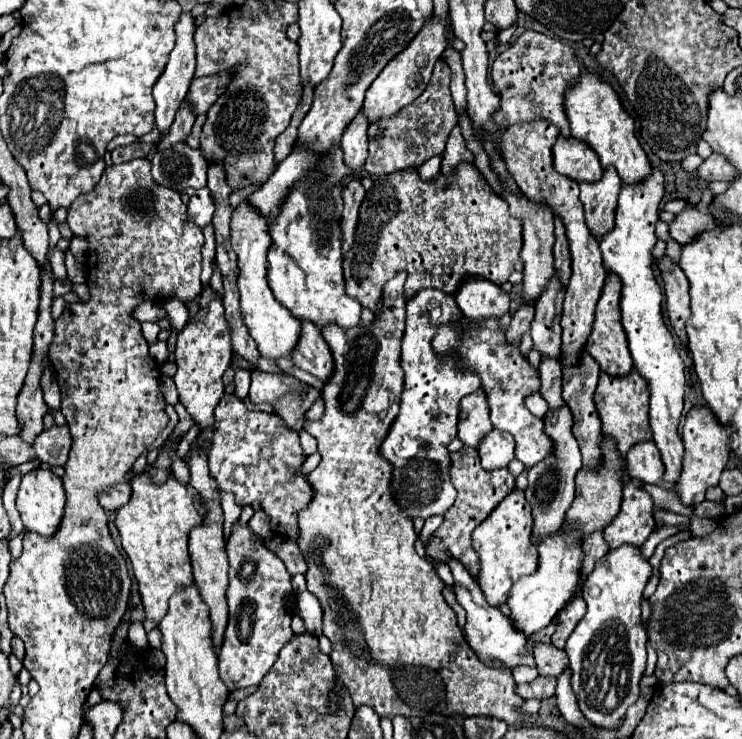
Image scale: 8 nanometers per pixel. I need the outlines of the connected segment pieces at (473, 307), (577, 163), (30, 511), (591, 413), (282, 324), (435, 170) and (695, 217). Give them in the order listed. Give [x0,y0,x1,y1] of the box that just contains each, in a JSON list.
[[455,279,509,321],[553,137,603,181],[17,469,63,537],[563,351,601,467],[231,199,301,359],[419,155,441,179],[669,209,715,245]]

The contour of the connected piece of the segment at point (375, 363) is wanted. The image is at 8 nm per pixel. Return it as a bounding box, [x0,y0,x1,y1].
[297,273,523,723]

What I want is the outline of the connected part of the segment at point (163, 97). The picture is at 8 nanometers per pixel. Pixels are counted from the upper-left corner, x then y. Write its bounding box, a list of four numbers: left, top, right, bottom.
[153,13,195,139]

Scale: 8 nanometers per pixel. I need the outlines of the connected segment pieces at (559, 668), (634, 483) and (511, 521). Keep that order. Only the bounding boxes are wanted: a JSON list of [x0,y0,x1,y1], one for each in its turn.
[[535,643,567,677],[603,477,655,549],[473,489,537,607]]

